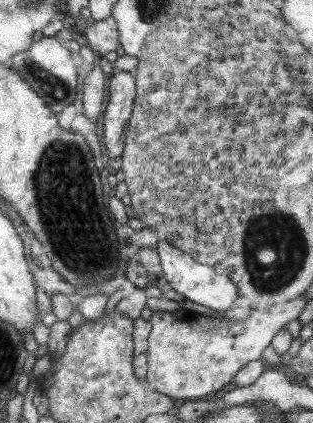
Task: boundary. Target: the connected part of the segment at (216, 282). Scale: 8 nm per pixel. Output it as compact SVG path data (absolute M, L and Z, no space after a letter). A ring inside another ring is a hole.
M164 238L156 242L155 251L160 258L162 272L167 284L174 289L174 292L184 297L184 300L212 308L212 310L218 310L219 313L228 310L233 302L238 302L237 287L226 276L218 276L214 273L211 266L194 262L189 254L172 246Z

